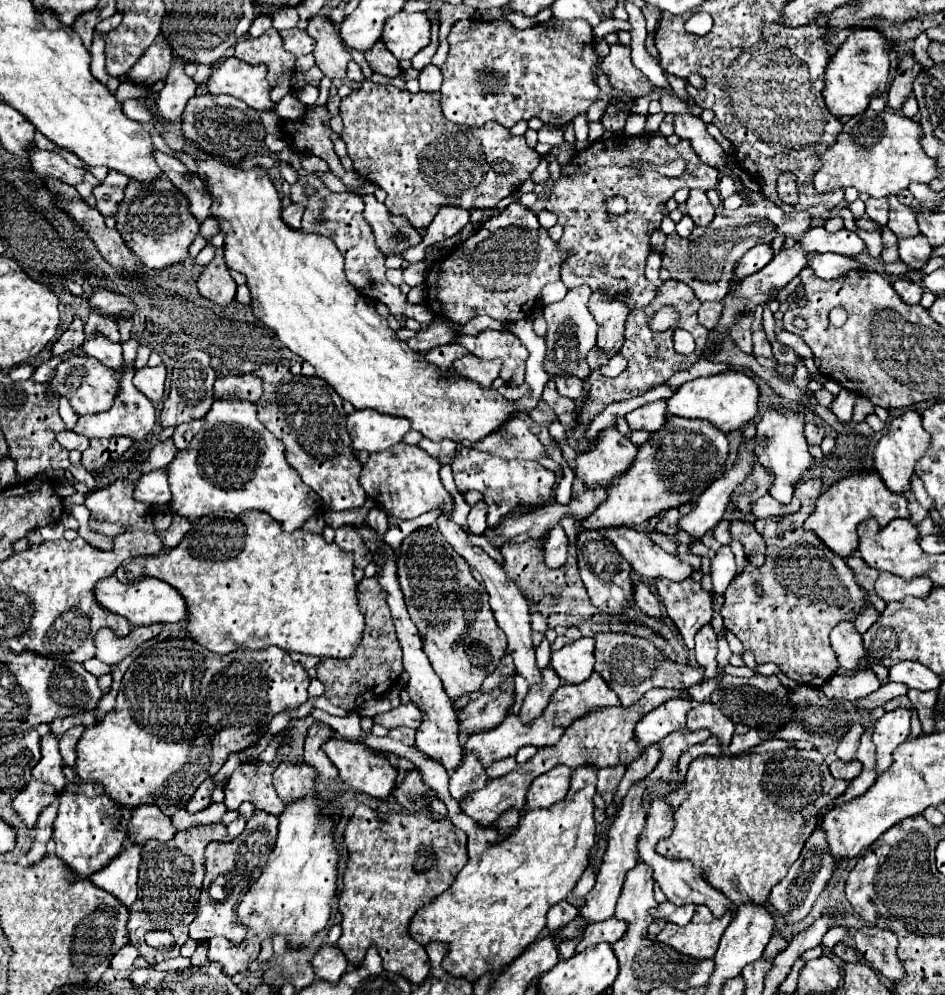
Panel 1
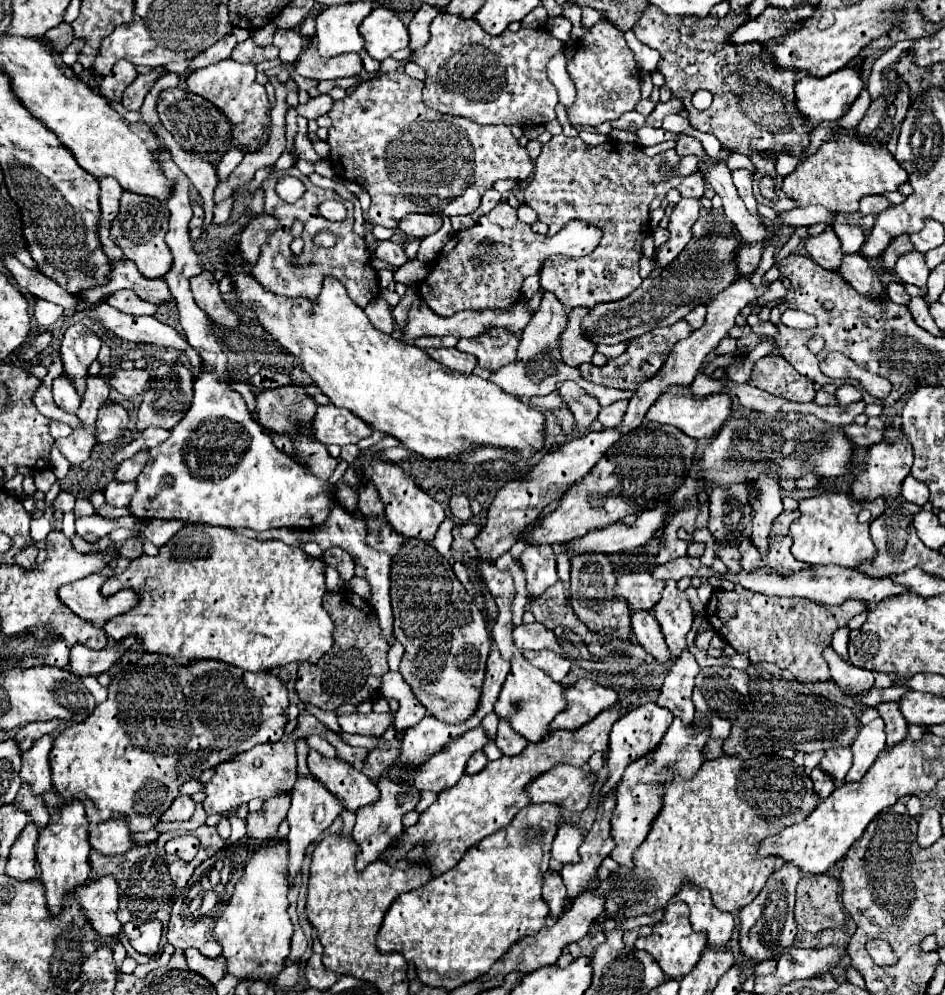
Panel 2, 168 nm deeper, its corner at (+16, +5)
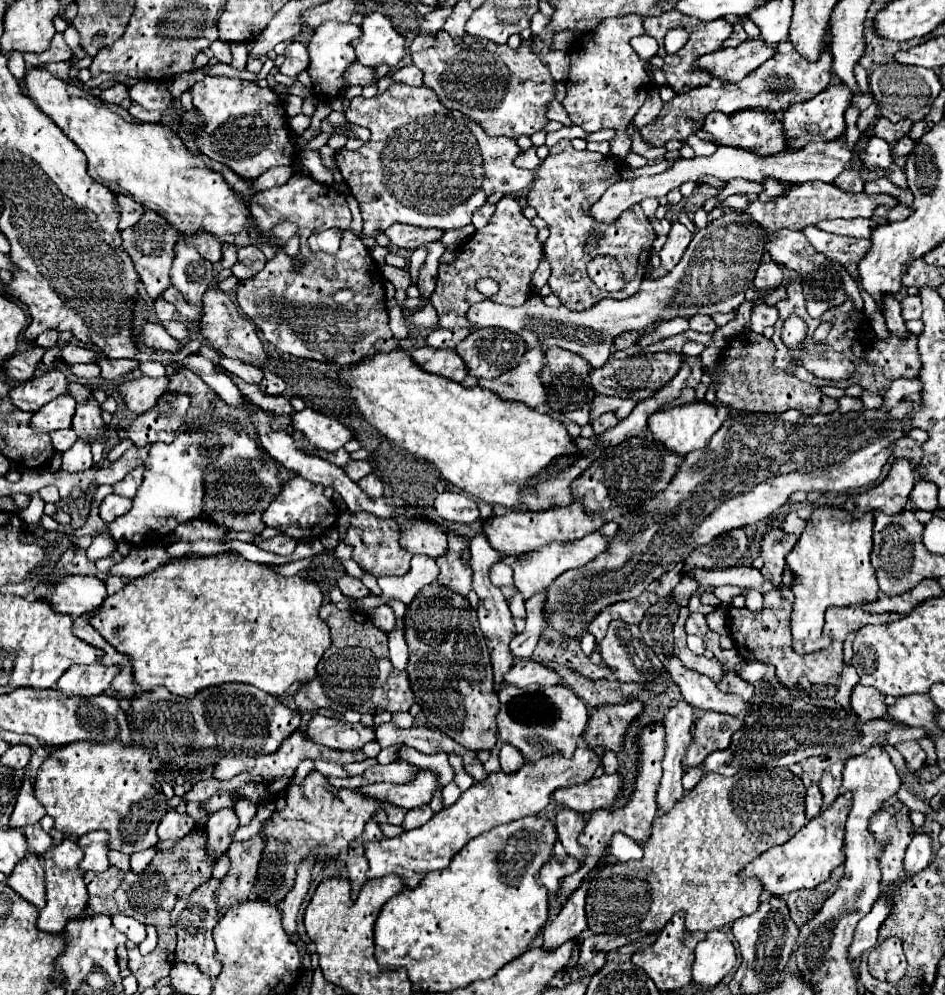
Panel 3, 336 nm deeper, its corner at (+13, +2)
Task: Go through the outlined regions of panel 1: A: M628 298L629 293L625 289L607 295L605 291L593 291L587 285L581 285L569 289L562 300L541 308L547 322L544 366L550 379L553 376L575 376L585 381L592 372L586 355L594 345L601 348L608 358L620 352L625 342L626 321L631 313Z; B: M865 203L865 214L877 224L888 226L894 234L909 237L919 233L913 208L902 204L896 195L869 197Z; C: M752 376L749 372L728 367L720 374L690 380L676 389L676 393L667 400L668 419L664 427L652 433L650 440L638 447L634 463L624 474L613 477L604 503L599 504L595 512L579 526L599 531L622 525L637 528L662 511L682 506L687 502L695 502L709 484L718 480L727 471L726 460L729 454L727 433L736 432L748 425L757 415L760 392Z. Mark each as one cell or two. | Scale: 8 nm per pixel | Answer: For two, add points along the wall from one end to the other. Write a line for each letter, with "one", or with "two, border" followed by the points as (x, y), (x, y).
A: two, border (593, 291), (589, 295), (587, 307), (597, 325), (595, 344)
B: two, border (887, 197), (888, 211), (887, 225)
C: two, border (668, 418), (671, 415), (703, 418), (726, 433)

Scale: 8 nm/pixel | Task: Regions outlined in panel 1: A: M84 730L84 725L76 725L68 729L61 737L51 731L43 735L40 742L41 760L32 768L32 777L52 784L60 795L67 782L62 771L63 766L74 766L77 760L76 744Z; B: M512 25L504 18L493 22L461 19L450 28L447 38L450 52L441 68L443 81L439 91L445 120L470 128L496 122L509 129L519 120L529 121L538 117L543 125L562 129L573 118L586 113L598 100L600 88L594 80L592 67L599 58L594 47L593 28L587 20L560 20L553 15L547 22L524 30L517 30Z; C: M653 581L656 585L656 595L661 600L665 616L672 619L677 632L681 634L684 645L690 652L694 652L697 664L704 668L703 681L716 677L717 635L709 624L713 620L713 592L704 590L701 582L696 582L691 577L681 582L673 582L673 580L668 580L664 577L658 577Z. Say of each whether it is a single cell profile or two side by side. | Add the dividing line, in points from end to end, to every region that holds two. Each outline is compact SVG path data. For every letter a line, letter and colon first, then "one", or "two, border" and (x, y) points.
A: two, border (59, 737), (58, 749), (64, 765)
B: one
C: two, border (708, 624), (706, 623), (695, 634), (693, 651)

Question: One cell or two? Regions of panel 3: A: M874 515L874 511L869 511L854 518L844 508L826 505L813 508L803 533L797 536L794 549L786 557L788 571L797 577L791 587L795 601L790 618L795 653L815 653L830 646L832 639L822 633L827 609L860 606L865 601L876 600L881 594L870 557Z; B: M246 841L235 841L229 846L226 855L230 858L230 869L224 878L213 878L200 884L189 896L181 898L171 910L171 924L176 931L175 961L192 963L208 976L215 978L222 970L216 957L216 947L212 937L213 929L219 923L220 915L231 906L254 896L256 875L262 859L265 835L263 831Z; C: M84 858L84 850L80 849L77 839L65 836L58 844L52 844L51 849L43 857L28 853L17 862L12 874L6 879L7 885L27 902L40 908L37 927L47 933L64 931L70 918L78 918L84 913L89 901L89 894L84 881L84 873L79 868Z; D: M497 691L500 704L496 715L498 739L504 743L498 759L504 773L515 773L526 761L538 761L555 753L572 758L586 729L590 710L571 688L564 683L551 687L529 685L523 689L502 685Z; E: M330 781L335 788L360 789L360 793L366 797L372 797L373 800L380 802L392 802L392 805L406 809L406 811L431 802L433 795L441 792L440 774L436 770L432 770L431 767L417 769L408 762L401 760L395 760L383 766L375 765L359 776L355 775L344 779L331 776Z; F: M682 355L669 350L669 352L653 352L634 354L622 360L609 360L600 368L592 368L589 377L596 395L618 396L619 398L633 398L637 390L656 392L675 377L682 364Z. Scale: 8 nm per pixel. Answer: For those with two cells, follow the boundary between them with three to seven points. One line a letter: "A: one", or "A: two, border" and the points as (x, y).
A: one
B: two, border (222, 879), (214, 892), (215, 904), (220, 914)
C: two, border (42, 857), (41, 864), (45, 876), (45, 904), (42, 909)
D: two, border (504, 743), (511, 743), (526, 760)
E: two, border (418, 769), (409, 782), (398, 784), (390, 781), (371, 782), (362, 785), (360, 788)
F: one

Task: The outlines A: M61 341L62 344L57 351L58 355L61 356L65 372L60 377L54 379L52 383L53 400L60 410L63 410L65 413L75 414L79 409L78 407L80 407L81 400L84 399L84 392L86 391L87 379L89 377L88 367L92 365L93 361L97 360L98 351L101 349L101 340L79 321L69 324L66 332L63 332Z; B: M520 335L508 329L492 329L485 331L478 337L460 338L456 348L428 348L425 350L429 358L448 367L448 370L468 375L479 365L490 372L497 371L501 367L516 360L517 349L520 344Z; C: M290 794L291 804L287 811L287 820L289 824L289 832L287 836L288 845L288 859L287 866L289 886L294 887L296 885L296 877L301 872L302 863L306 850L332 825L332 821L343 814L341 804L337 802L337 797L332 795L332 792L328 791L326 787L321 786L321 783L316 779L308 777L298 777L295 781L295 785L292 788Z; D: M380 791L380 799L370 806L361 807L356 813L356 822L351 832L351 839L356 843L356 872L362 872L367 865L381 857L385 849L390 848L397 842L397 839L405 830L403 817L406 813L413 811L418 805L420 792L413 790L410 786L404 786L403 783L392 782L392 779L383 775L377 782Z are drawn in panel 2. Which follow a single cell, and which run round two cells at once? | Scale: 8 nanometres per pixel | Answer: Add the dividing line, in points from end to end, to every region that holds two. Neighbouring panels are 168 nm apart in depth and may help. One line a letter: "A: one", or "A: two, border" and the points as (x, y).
A: two, border (63, 375), (75, 389), (80, 400)
B: two, border (455, 348), (471, 354), (476, 359), (477, 364)
C: one
D: one

